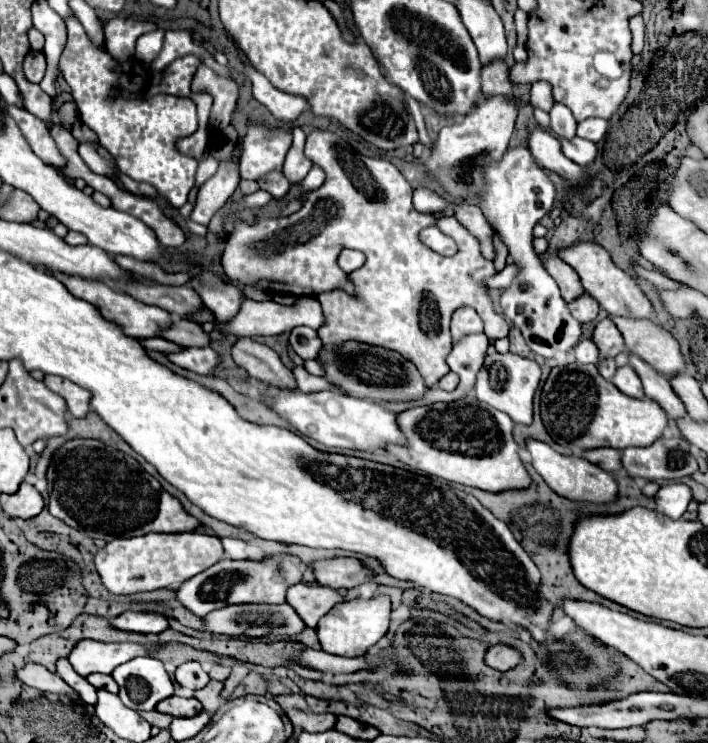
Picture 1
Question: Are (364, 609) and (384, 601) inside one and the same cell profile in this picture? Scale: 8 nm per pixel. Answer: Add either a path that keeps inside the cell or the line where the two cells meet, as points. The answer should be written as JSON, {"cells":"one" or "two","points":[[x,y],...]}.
{"cells":"one","points":[[374,607]]}

